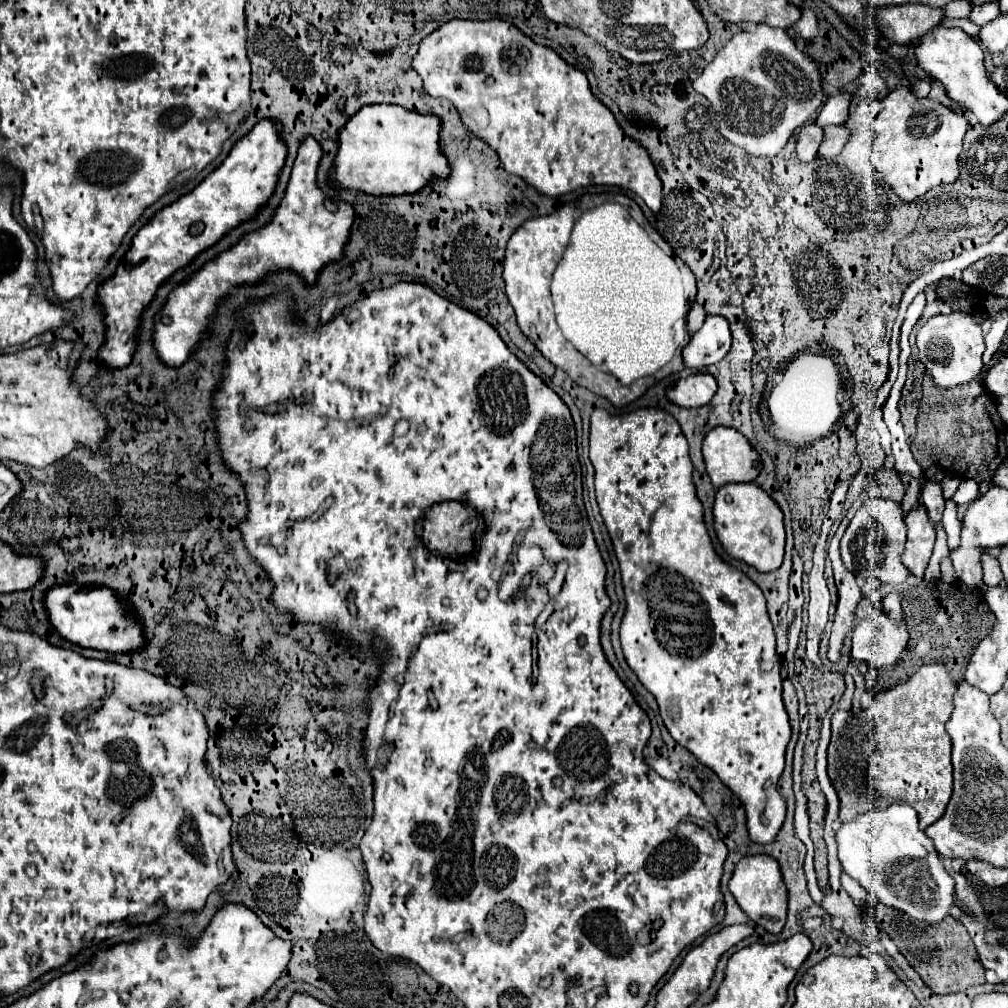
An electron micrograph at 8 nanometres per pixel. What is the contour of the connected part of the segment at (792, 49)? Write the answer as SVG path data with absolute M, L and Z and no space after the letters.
M755 25L751 31L739 31L735 33L723 49L717 51L715 59L703 69L703 73L693 81L693 89L701 95L707 97L707 101L713 105L717 113L717 123L719 123L719 133L731 141L733 145L743 147L751 155L763 155L763 157L773 157L777 155L791 133L805 125L811 115L819 109L823 101L823 91L821 91L821 79L819 79L819 67L817 63L801 53L793 39L783 31L783 29L773 29L769 25Z

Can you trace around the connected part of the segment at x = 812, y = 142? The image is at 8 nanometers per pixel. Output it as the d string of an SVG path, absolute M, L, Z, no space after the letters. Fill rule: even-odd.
M817 123L805 125L797 139L797 157L801 161L813 161L817 157L817 147L821 139L823 139L823 129Z

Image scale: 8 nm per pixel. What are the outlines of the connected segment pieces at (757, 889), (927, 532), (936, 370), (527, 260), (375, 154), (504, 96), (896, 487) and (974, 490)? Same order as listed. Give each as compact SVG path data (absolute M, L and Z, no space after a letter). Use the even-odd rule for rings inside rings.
M747 855L735 865L735 873L729 881L729 891L737 905L745 911L749 921L777 935L785 927L787 917L787 889L779 871L779 863L769 855Z
M923 505L913 507L905 515L905 525L907 525L907 545L901 561L913 575L921 577L933 553L935 527L927 519L927 509Z
M953 311L949 315L931 317L917 333L917 349L919 349L919 359L925 363L925 369L929 371L937 387L945 387L945 389L955 387L983 373L981 355L985 351L985 343L981 335L981 325L973 321L969 313Z
M565 205L559 211L545 215L545 217L535 217L525 221L509 239L507 243L507 251L505 251L505 271L503 271L503 279L507 285L507 297L509 303L515 309L517 315L517 323L523 331L523 335L535 343L535 347L559 369L563 369L577 385L607 397L615 407L623 407L627 403L633 401L633 393L631 387L625 387L619 383L619 379L615 379L609 373L601 373L597 367L593 367L585 355L581 355L559 331L557 321L555 321L555 313L553 313L553 303L551 303L551 293L549 293L549 285L551 285L551 275L557 267L557 257L563 255L571 231L575 227L577 217L581 215L581 209L575 205Z
M367 105L361 107L339 131L337 139L337 155L333 159L335 181L345 189L363 191L369 195L403 195L415 193L425 187L431 179L447 177L449 165L447 159L439 151L439 117L421 115L415 111L407 111L399 105Z
M501 19L447 21L419 43L419 51L413 57L411 67L419 73L423 87L431 97L451 101L467 131L497 151L507 173L523 177L531 183L531 187L543 191L543 195L559 197L579 187L617 185L637 193L653 213L661 209L663 185L647 151L627 137L617 125L613 113L593 97L583 71L569 67L553 49L537 45L515 25ZM483 111L489 115L487 127L481 117Z
M881 469L877 473L877 483L879 483L879 495L887 497L887 499L901 499L903 497L903 485L899 479L899 473L893 471L885 471Z
M963 479L961 485L959 485L959 489L957 489L955 495L953 495L953 501L955 501L957 505L961 505L961 503L971 503L971 501L977 499L977 495L979 495L979 483L975 483L973 479Z

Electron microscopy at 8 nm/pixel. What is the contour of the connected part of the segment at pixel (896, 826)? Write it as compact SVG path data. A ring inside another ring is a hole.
M893 803L885 809L857 815L851 823L839 827L835 839L843 871L857 879L881 903L929 923L937 923L949 915L953 879L943 869L931 839L919 829L913 807Z

